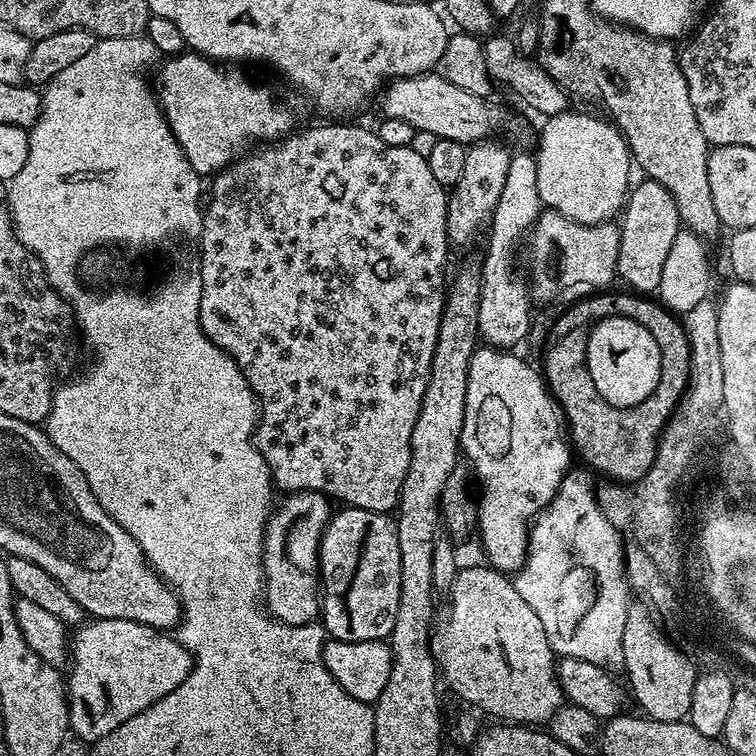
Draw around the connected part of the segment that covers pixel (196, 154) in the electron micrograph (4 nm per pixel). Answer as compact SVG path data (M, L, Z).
M185 50L181 52L179 56L169 56L159 65L160 88L158 84L158 103L160 109L164 111L164 117L167 118L168 124L172 128L172 133L176 135L178 146L182 146L182 154L186 154L190 166L194 166L194 170L201 178L208 178L215 173L221 172L222 169L228 167L228 165L231 164L233 160L237 159L249 146L255 145L257 142L275 142L293 131L294 125L292 125L291 110L288 109L286 105L279 104L279 102L276 101L275 94L272 93L266 85L259 84L256 80L251 80L240 68L243 67L229 66L224 62L213 62L209 60L208 57L201 56L199 52L193 52L191 50Z

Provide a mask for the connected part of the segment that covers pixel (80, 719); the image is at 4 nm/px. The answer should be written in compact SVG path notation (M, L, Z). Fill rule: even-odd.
M89 619L75 629L70 640L70 671L66 676L66 687L71 731L88 746L106 738L106 734L118 730L118 726L142 714L154 706L154 702L166 698L166 694L178 690L192 673L192 662L192 655L180 645L175 635L165 634L161 629L129 620Z

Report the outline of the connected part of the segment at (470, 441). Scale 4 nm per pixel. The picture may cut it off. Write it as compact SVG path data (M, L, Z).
M477 347L470 358L466 410L460 435L463 455L478 481L478 541L488 555L487 563L505 574L515 574L524 567L524 559L528 556L530 525L551 504L565 474L570 471L570 440L566 435L564 411L556 397L548 391L543 375L537 369L535 372L516 354L512 350Z

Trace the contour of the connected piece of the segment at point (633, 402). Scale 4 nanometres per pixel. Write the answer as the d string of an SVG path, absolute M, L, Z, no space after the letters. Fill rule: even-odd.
M611 316L591 325L584 364L588 367L588 380L595 395L612 408L633 408L646 402L646 398L654 394L666 368L654 334L650 334L646 326L634 322L634 318L625 316Z

